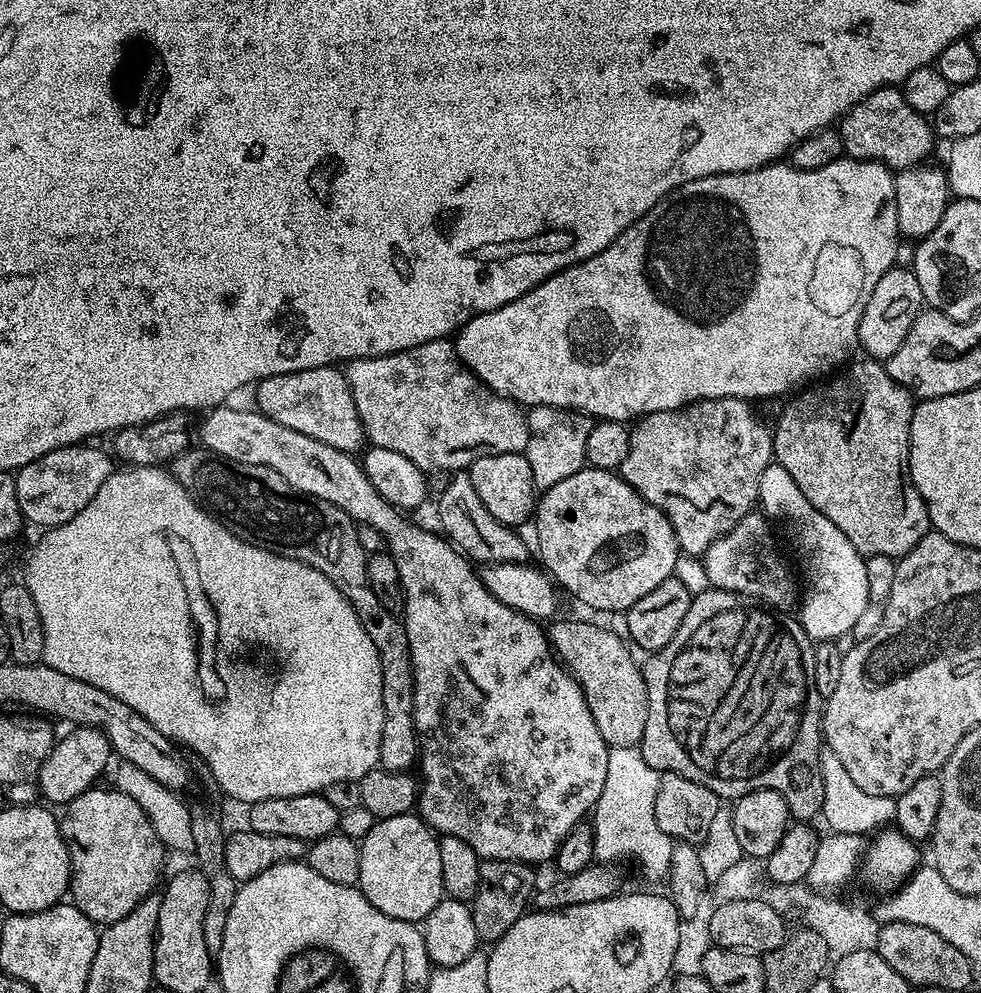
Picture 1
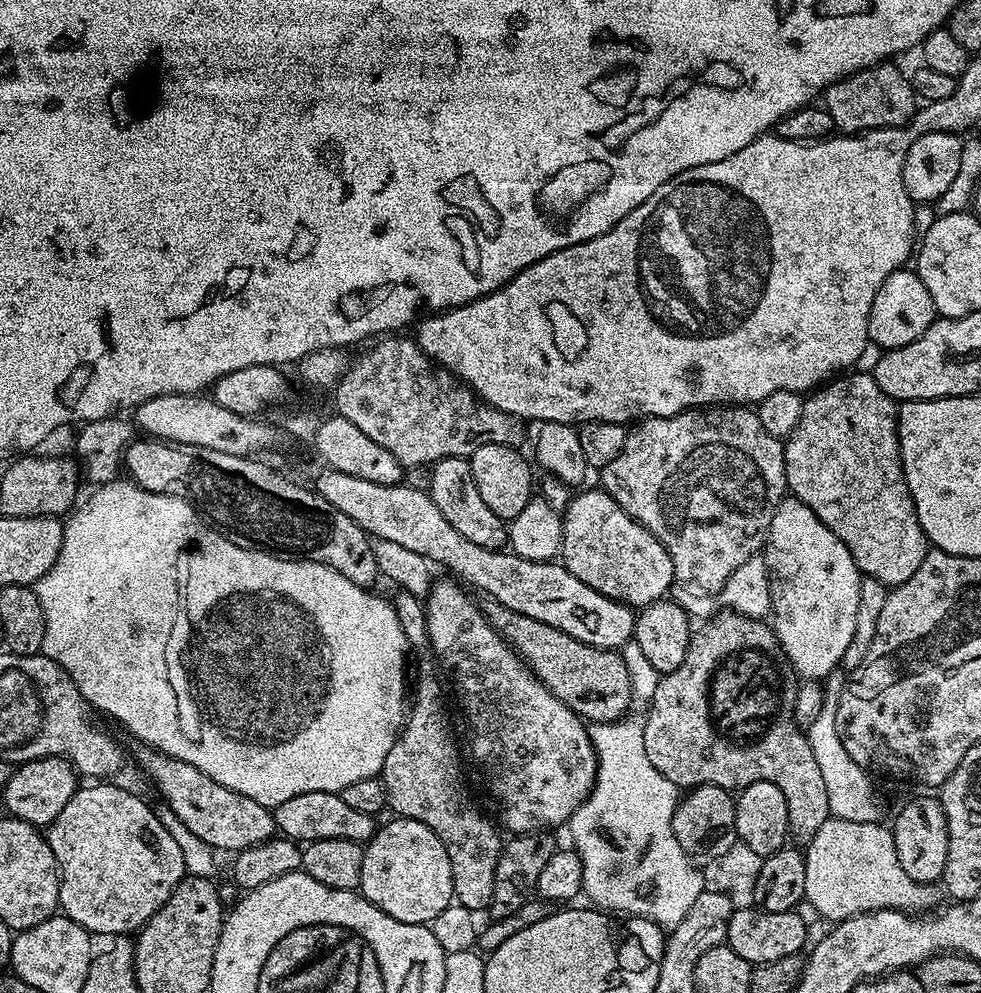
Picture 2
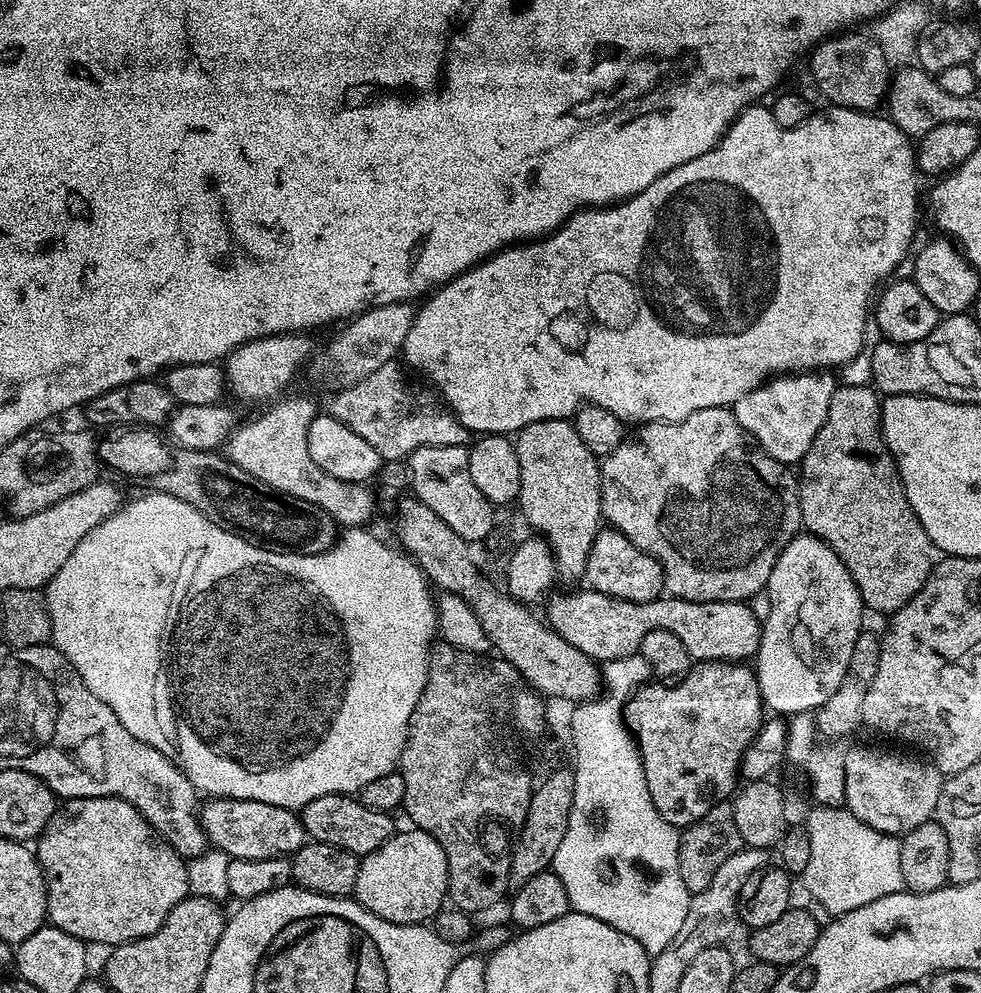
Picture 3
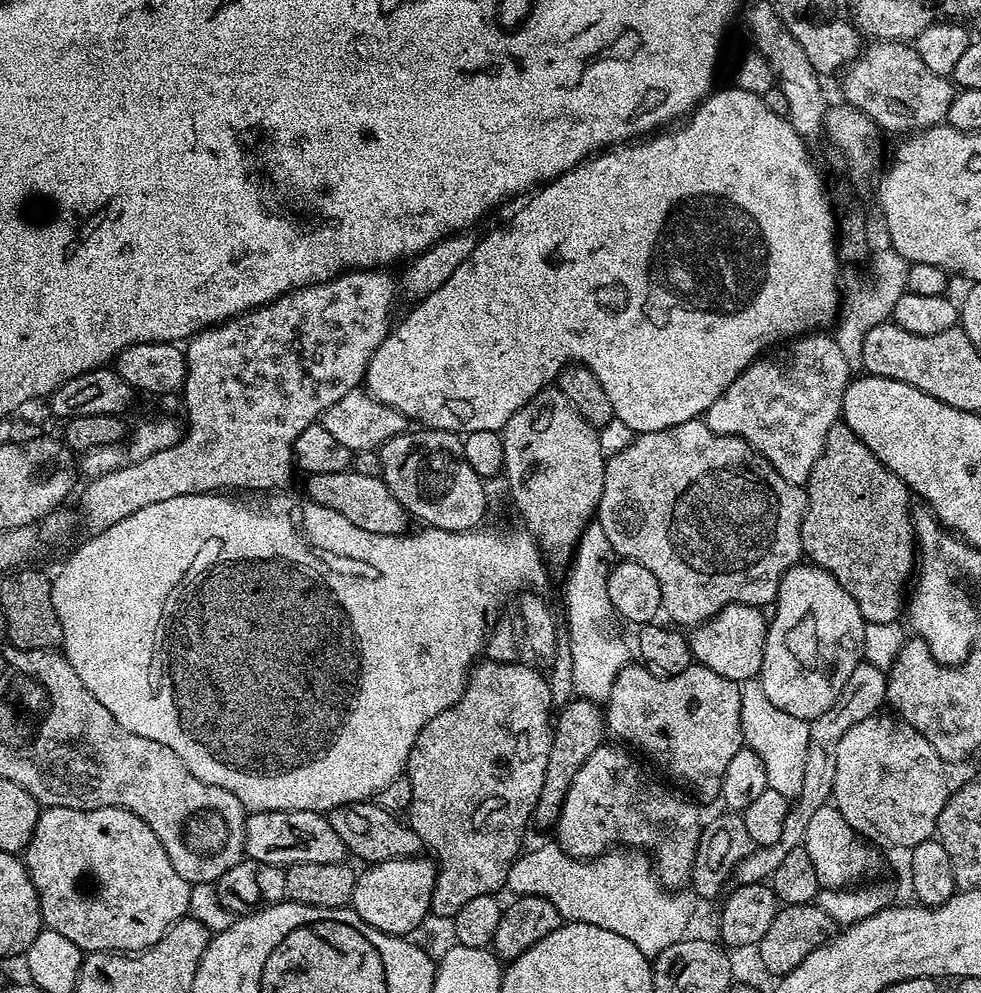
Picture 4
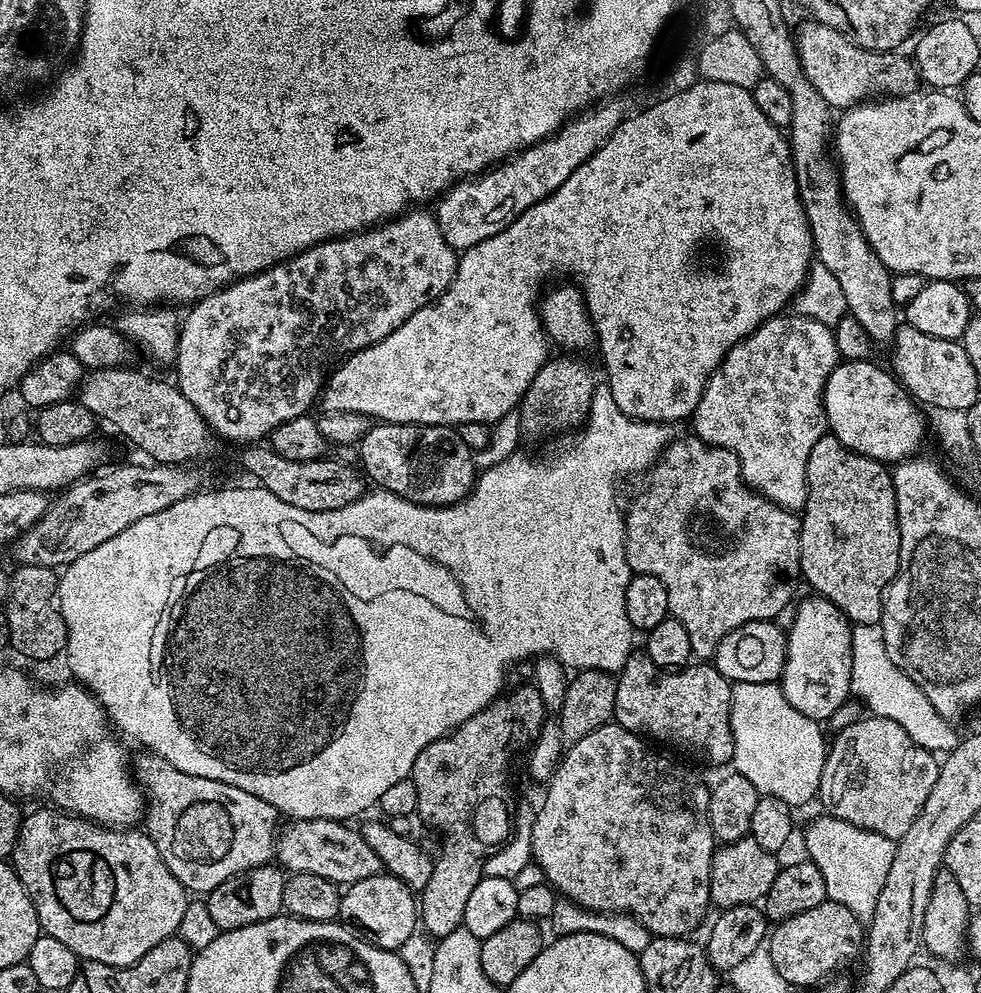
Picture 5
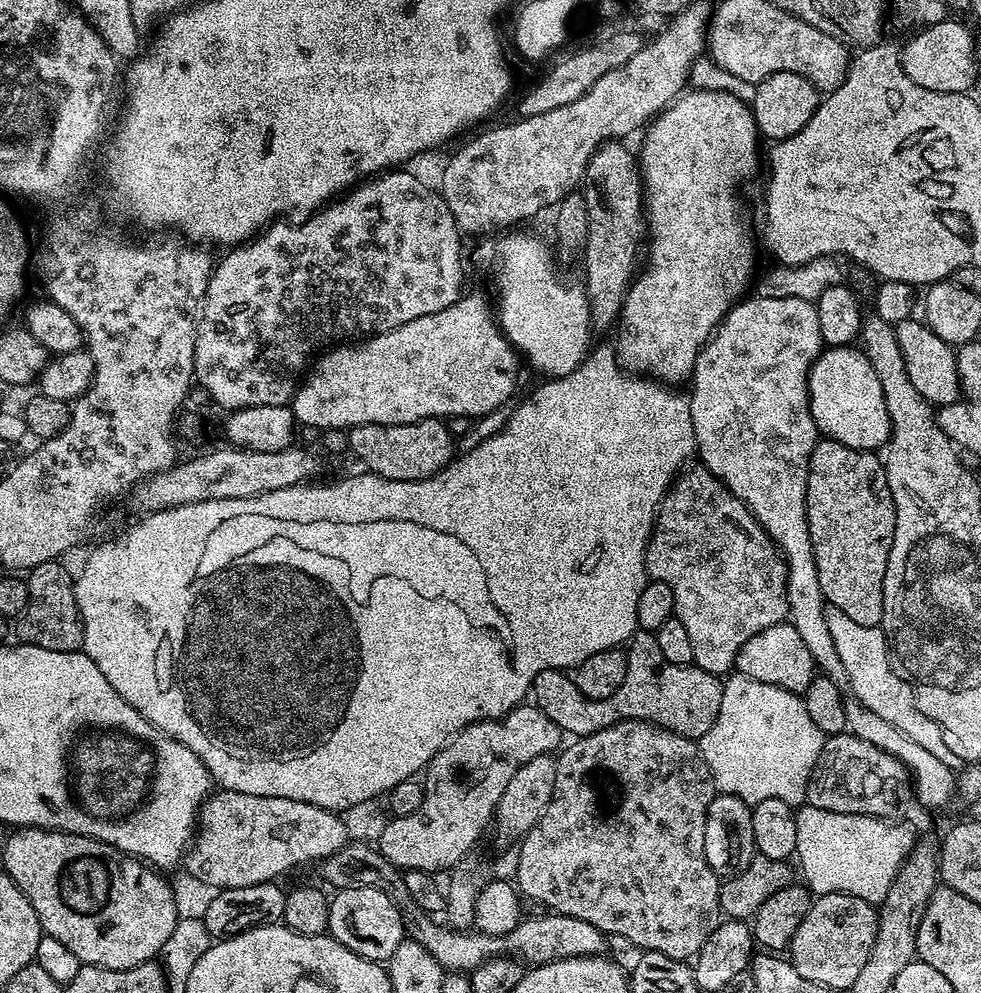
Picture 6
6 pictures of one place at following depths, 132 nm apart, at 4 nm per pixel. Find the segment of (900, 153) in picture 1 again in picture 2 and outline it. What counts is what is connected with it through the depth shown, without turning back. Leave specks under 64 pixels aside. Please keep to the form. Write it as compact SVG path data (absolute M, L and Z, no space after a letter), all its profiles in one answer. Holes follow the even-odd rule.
M885 62L867 68L864 72L856 72L846 79L831 84L822 93L823 107L828 109L830 118L834 118L834 126L844 134L859 134L869 132L875 128L903 128L912 121L918 109L918 97L912 89L912 81L900 68L895 68L895 63Z

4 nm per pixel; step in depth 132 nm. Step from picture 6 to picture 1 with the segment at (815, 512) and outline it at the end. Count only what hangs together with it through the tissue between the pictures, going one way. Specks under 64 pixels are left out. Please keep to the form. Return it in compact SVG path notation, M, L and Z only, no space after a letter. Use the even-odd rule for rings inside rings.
M863 359L857 364L849 363L839 374L815 386L805 387L787 401L789 404L785 406L776 428L774 424L772 455L775 463L784 467L790 478L798 482L798 490L806 494L806 502L810 502L814 510L826 514L826 518L830 518L830 522L834 522L834 526L838 526L838 530L842 530L842 534L854 542L854 550L866 558L899 558L914 550L918 541L930 531L928 503L922 494L918 494L908 473L914 397L902 385L894 382L894 378L890 378L881 361Z

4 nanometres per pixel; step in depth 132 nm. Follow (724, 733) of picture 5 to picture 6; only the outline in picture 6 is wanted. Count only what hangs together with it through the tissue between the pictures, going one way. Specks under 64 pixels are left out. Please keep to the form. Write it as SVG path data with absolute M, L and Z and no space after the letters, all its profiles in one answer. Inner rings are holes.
M637 630L628 641L626 651L626 678L622 686L614 690L614 694L601 700L591 700L574 686L568 686L564 692L564 705L560 708L561 673L551 668L542 670L532 680L530 696L534 706L542 710L550 722L559 724L567 735L569 732L569 737L572 738L598 734L598 730L606 730L606 726L614 726L623 720L645 720L668 732L676 732L689 740L699 741L718 718L725 690L721 677L692 664L666 662L666 658L662 658L662 650L658 650L655 635L651 632Z

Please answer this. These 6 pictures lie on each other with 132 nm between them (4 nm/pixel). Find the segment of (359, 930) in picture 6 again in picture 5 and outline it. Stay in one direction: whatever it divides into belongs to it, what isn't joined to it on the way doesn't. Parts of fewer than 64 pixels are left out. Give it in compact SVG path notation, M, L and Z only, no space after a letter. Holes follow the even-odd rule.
M379 874L362 878L361 881L356 881L343 889L340 916L349 925L367 933L372 943L377 944L379 948L399 950L412 933L417 931L418 900L412 889L406 887L396 876Z

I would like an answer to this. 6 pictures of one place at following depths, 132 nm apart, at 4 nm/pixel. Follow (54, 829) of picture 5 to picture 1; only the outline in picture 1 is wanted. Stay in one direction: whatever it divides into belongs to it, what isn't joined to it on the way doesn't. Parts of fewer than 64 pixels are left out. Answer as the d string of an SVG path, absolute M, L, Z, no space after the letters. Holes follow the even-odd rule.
M93 786L86 789L82 794L78 794L78 798L71 800L63 809L64 816L62 812L59 821L60 833L64 835L64 841L68 847L68 858L72 862L72 879L70 881L71 903L75 904L78 910L82 910L82 914L86 914L86 918L90 918L93 924L97 926L107 926L118 922L122 918L126 918L141 902L157 891L158 885L161 883L160 871L164 868L164 853L166 853L166 847L165 844L159 840L158 834L155 833L154 826L151 825L150 818L143 812L138 802L128 797L126 794L117 791L115 787L100 787L101 786Z

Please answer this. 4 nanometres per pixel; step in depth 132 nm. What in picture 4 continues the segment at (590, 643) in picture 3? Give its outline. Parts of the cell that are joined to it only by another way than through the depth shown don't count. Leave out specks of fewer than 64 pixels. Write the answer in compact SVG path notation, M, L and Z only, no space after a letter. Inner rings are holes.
M731 604L717 616L710 617L705 624L695 625L688 636L693 661L714 670L714 674L722 674L722 678L737 682L757 679L769 626L765 613L763 616L760 612L763 611L755 604Z

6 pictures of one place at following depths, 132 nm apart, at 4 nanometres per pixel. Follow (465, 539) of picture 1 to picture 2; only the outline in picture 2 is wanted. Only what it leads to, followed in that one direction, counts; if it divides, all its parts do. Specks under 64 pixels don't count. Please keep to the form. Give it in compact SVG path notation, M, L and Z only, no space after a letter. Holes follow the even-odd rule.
M443 456L431 465L431 470L428 495L432 497L434 506L442 510L446 522L450 522L458 534L470 538L470 542L475 542L477 546L503 549L508 539L505 521L500 520L498 514L486 506L486 502L482 502L482 494L478 494L478 486L474 486L471 463L462 456Z

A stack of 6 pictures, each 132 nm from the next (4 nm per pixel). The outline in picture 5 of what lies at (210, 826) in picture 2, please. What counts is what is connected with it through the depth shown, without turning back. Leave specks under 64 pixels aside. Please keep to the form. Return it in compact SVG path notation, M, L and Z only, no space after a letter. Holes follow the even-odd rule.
M332 819L292 820L277 835L275 855L279 865L287 871L318 874L338 886L347 886L362 878L377 876L383 864L366 842L359 829L350 828L345 821Z

